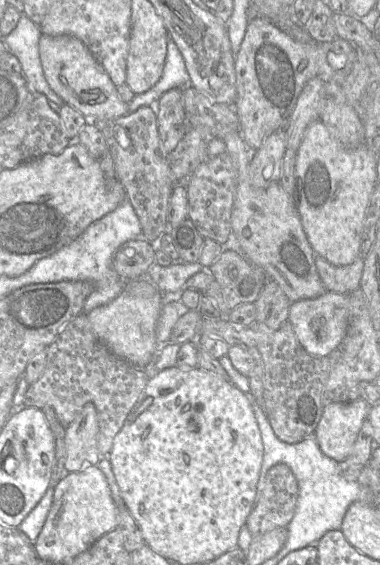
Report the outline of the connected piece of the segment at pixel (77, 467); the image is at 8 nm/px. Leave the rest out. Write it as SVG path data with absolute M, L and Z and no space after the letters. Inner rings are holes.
M87 403L80 410L80 412L77 414L74 421L68 427L66 427L66 432L65 432L65 446L66 446L65 469L66 469L67 472L69 472L69 473L78 472L78 471L80 471L81 469L83 469L86 466L96 466L97 463L99 462L99 460L101 459L101 457L108 457L108 456L101 456L100 455L99 450L98 450L97 438L98 438L98 416L97 416L97 411L96 411L95 406L92 403Z

